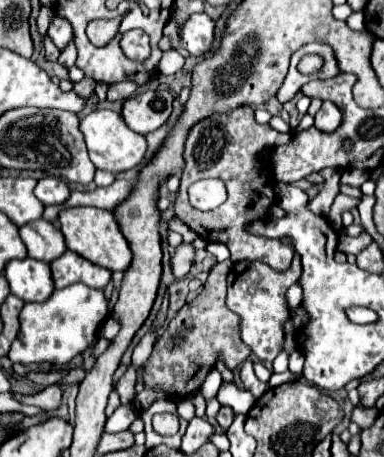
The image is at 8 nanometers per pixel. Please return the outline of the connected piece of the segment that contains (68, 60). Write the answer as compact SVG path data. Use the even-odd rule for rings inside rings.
M71 40L67 46L69 46L69 48L65 48L58 58L58 62L62 66L65 66L65 68L73 66L73 64L75 64L75 60L77 60L77 50L73 48L73 46L75 46L75 40Z

